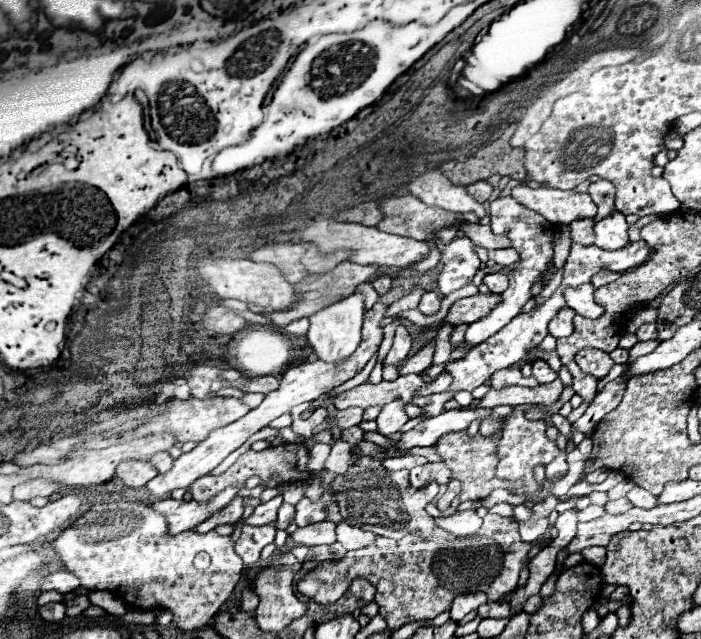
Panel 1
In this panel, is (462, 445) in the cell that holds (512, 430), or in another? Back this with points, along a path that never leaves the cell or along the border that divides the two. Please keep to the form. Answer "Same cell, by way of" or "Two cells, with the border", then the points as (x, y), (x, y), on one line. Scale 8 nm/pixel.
Two cells, with the border (499, 434), (500, 440), (496, 449), (499, 463), (495, 470), (495, 478), (511, 482), (521, 482), (520, 488), (510, 489)

